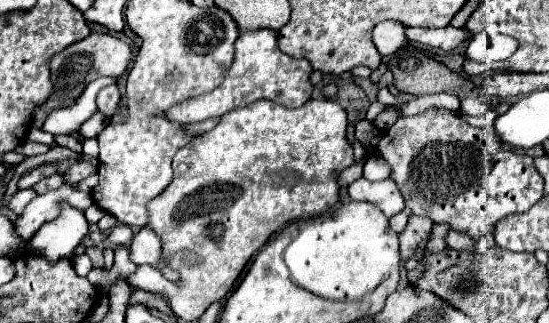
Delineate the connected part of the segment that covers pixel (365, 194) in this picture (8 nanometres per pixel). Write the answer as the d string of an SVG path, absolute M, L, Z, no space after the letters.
M361 177L349 185L349 197L353 201L367 201L377 205L387 217L393 217L405 209L405 197L401 197L401 191L393 179L367 181Z

